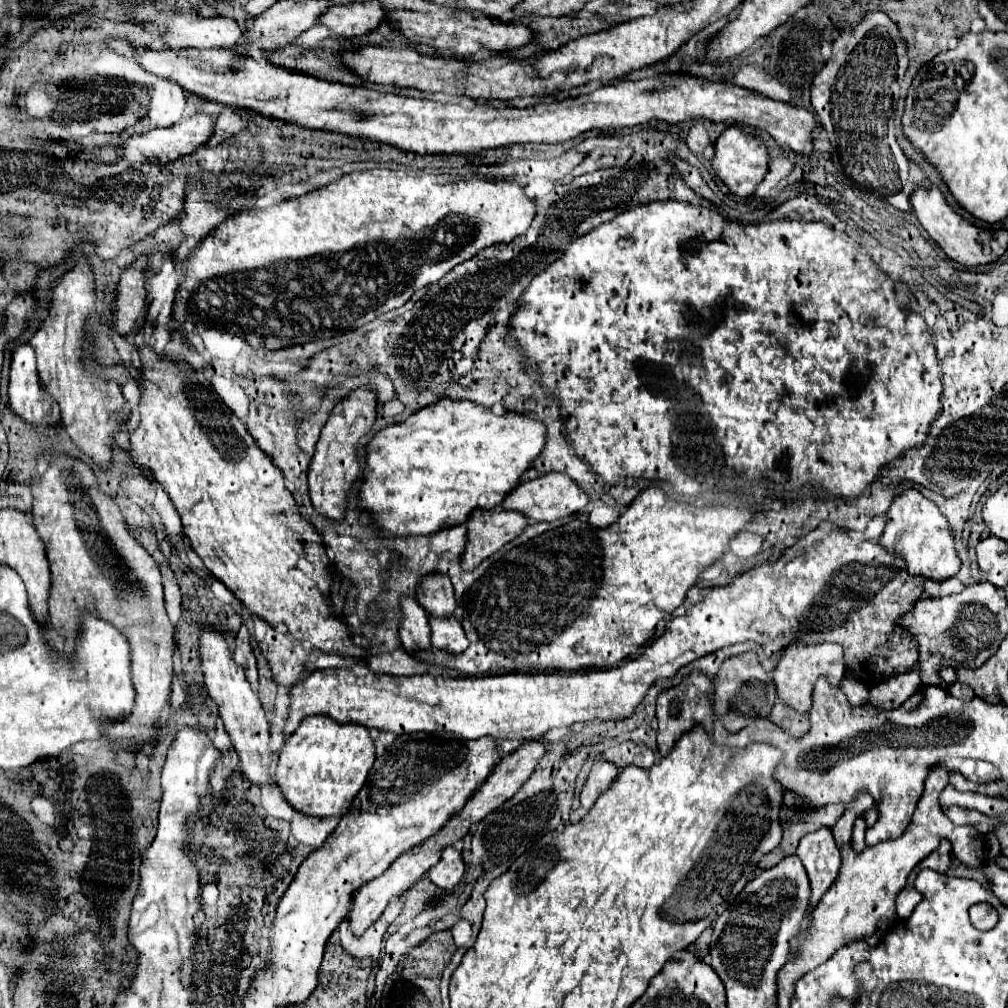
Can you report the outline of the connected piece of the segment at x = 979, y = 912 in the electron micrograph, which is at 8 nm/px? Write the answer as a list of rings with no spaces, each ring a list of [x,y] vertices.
[[[971,907],[969,915],[973,927],[977,927],[979,931],[989,931],[997,923],[997,911],[991,907]]]

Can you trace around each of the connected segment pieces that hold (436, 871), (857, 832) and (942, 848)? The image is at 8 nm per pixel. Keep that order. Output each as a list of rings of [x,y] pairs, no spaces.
[[[447,847],[445,849],[445,857],[429,869],[429,879],[441,887],[451,891],[463,877],[465,873],[465,863],[461,859],[461,853],[455,847]]]
[[[863,813],[855,819],[855,823],[853,823],[853,839],[851,839],[851,843],[853,843],[853,847],[857,849],[857,851],[861,851],[863,847],[865,847],[865,819],[863,819]]]
[[[941,839],[941,845],[917,865],[917,869],[923,869],[923,867],[929,867],[937,873],[947,873],[951,869],[951,843],[947,839]]]

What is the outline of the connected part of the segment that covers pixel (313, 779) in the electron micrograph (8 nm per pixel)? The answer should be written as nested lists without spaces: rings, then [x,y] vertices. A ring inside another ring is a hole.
[[[311,715],[301,721],[279,751],[273,781],[295,811],[311,817],[341,817],[363,787],[373,761],[375,747],[367,727],[337,723],[327,715]]]

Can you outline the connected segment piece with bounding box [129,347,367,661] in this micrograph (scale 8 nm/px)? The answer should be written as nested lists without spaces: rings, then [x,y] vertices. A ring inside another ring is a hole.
[[[149,347],[141,349],[141,363],[143,421],[137,431],[131,433],[129,455],[137,467],[149,469],[167,491],[181,517],[183,533],[191,541],[191,549],[251,613],[265,619],[269,625],[275,627],[283,623],[297,641],[305,641],[323,653],[365,661],[367,651],[353,643],[353,633],[349,631],[343,613],[335,611],[331,603],[331,583],[335,571],[325,569],[331,561],[325,553],[323,537],[299,513],[293,497],[283,485],[281,471],[257,447],[233,411],[223,405],[203,371],[183,373],[185,369],[179,363],[161,361]]]

